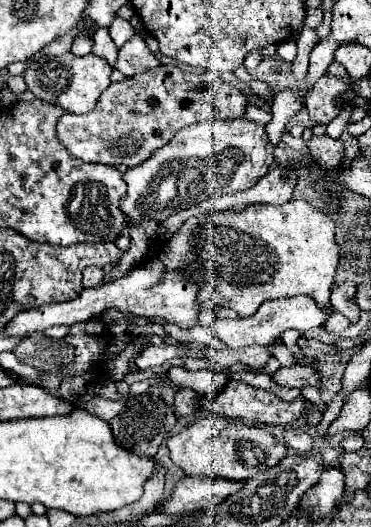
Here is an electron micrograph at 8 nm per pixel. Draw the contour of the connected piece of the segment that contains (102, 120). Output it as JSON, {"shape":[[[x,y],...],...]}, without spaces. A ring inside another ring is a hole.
{"shape":[[[173,64],[167,66],[157,66],[149,72],[141,72],[137,76],[129,76],[123,78],[121,82],[111,84],[103,96],[97,102],[97,108],[89,114],[65,114],[59,120],[57,126],[57,134],[61,138],[61,142],[69,148],[69,152],[77,158],[81,158],[83,162],[99,162],[99,164],[109,164],[115,168],[133,168],[141,162],[145,162],[157,148],[169,144],[169,140],[173,140],[173,136],[191,124],[197,122],[205,122],[209,118],[223,118],[223,120],[231,120],[231,118],[239,118],[245,116],[245,110],[249,106],[247,96],[239,89],[233,86],[233,81],[238,81],[233,73],[219,73],[213,71],[205,71],[203,73],[185,71]]]}

